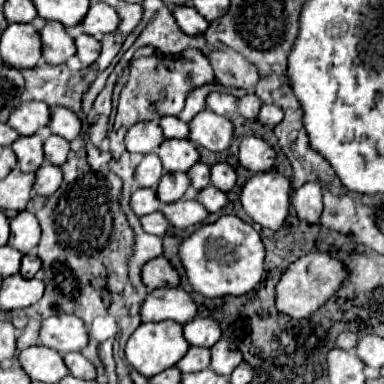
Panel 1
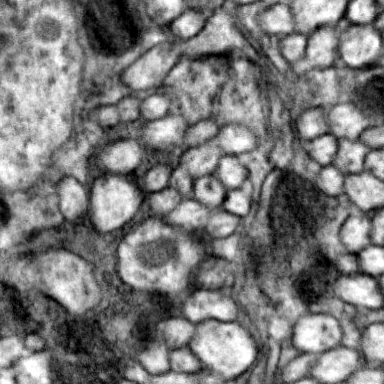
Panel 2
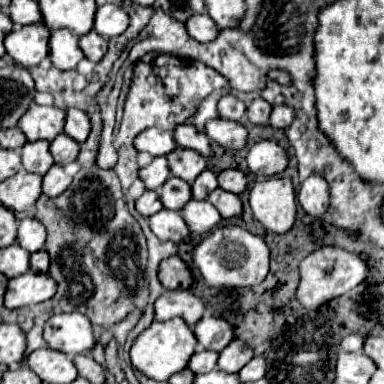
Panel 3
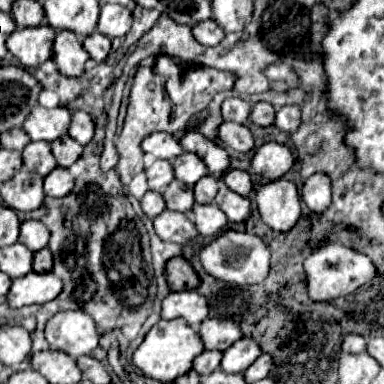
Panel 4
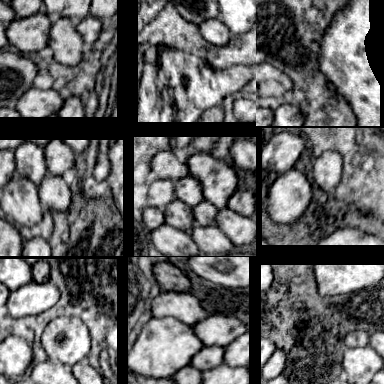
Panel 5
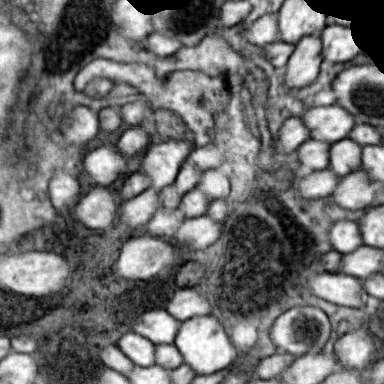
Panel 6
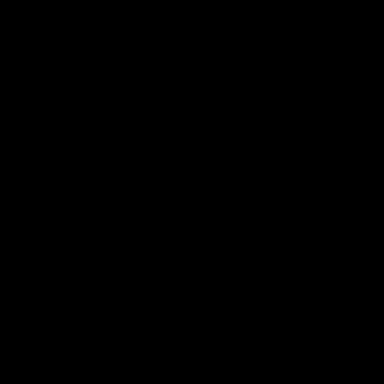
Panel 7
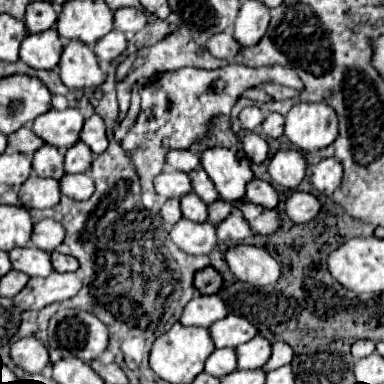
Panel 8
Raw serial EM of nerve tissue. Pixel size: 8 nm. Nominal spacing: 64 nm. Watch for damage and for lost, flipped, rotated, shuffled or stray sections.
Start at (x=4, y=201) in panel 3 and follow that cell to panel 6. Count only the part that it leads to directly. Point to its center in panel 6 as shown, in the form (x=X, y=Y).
(x=357, y=191)

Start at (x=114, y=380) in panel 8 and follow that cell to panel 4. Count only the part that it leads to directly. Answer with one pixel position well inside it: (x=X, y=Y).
(x=92, y=369)

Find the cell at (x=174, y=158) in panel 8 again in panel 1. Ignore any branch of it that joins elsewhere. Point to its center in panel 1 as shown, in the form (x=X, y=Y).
(x=143, y=137)

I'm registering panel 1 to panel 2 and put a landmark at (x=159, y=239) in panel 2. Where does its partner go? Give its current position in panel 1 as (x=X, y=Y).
(x=224, y=239)

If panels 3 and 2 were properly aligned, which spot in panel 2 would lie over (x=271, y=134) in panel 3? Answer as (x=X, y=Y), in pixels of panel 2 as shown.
(x=112, y=134)

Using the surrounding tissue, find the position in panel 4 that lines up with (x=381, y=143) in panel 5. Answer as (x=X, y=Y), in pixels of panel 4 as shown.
(x=373, y=164)

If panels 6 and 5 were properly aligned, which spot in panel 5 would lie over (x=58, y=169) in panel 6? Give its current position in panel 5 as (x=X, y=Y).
(x=334, y=143)

